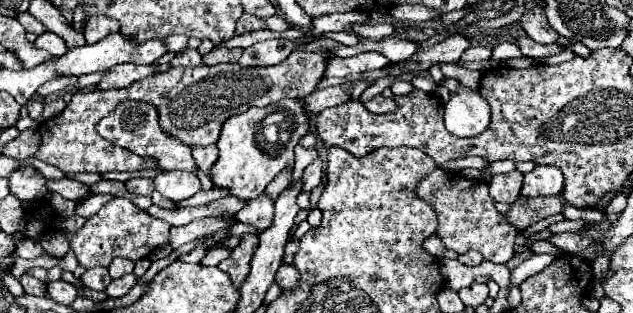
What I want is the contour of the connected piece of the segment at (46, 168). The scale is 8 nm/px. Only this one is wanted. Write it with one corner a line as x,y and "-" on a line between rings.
32,157
32,159
28,159
28,161
24,161
22,165
34,165
34,169
36,169
36,171
40,171
40,173
44,173
44,177
50,177
50,179
52,179
52,177
56,177
56,179
58,179
58,177
60,177
60,179
64,177
64,173
62,173
60,169
56,169
56,167
52,167
52,165
46,165
46,163
42,163
42,161
38,161
36,157

